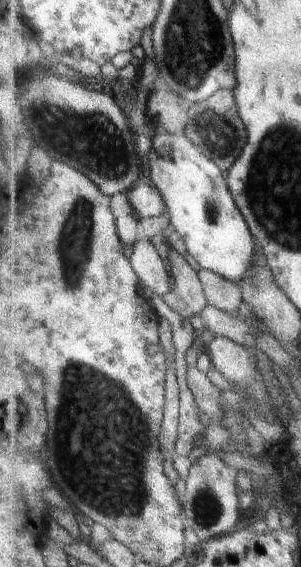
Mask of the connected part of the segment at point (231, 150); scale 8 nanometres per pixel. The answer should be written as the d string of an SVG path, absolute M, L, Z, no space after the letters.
M221 90L213 98L195 104L189 110L188 115L189 124L186 133L190 136L190 139L193 139L195 144L200 146L209 158L216 160L216 163L225 172L231 172L235 163L244 154L249 142L249 132L247 132L245 121L239 114L239 104L237 104L235 92Z

